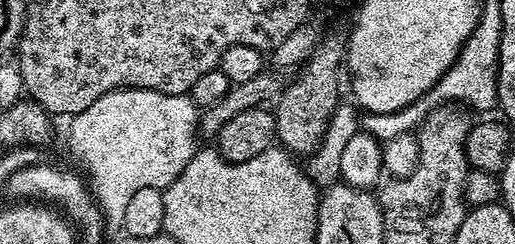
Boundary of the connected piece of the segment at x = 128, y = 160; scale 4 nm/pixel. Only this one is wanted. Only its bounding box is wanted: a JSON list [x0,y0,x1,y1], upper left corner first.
[69,90,199,219]

